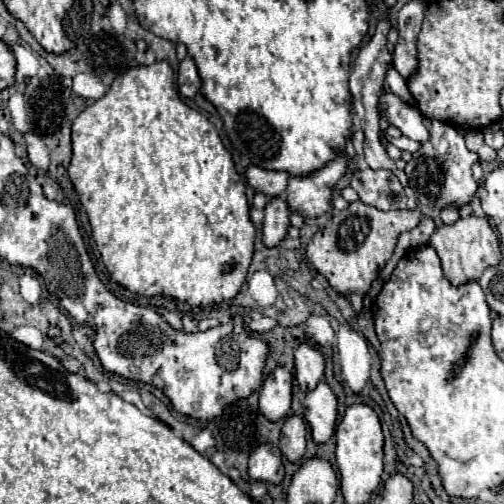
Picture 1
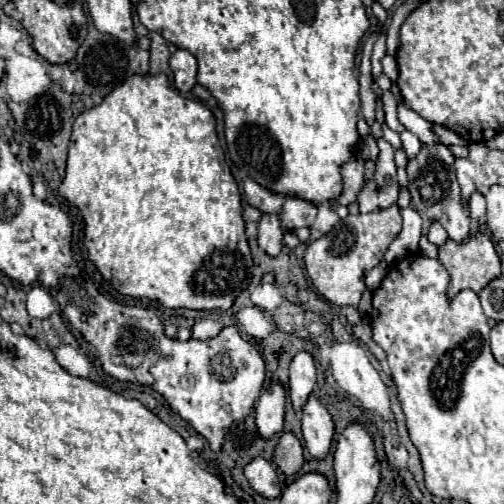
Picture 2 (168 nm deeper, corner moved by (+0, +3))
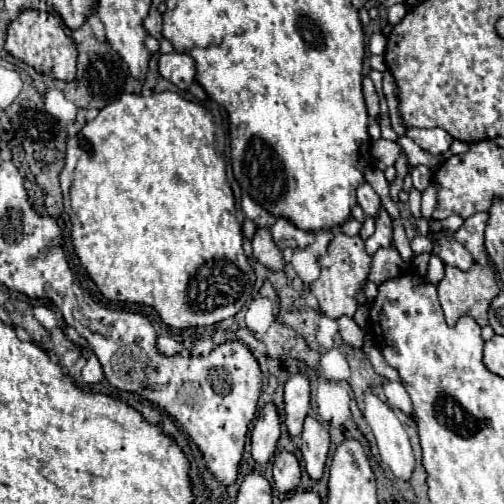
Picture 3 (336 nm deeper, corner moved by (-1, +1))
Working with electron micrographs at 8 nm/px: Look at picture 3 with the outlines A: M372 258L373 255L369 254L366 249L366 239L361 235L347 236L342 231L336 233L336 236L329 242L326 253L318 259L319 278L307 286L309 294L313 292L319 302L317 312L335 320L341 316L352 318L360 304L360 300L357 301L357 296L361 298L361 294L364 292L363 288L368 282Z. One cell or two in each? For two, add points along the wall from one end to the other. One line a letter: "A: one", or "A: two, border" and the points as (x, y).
A: one

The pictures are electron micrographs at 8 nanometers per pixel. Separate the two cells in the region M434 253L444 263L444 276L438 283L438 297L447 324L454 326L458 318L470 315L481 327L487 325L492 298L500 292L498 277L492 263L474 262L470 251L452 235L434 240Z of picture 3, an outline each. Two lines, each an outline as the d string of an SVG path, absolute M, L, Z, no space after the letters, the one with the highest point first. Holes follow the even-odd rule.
M446 235L434 240L434 253L443 260L444 265L451 265L467 271L474 264L473 256L455 236Z
M474 262L467 271L455 266L444 265L443 279L438 283L439 303L443 309L447 324L454 326L458 318L470 315L483 327L488 324L488 310L492 298L499 294L498 277L492 263Z

